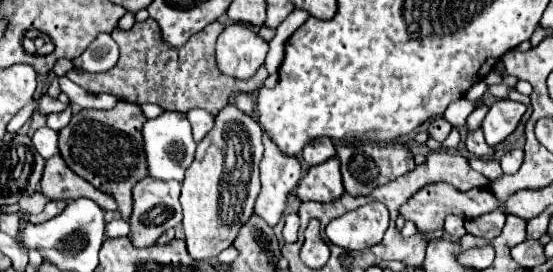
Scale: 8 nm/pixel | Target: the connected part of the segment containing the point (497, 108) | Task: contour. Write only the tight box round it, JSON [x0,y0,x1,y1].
[481,100,526,146]

